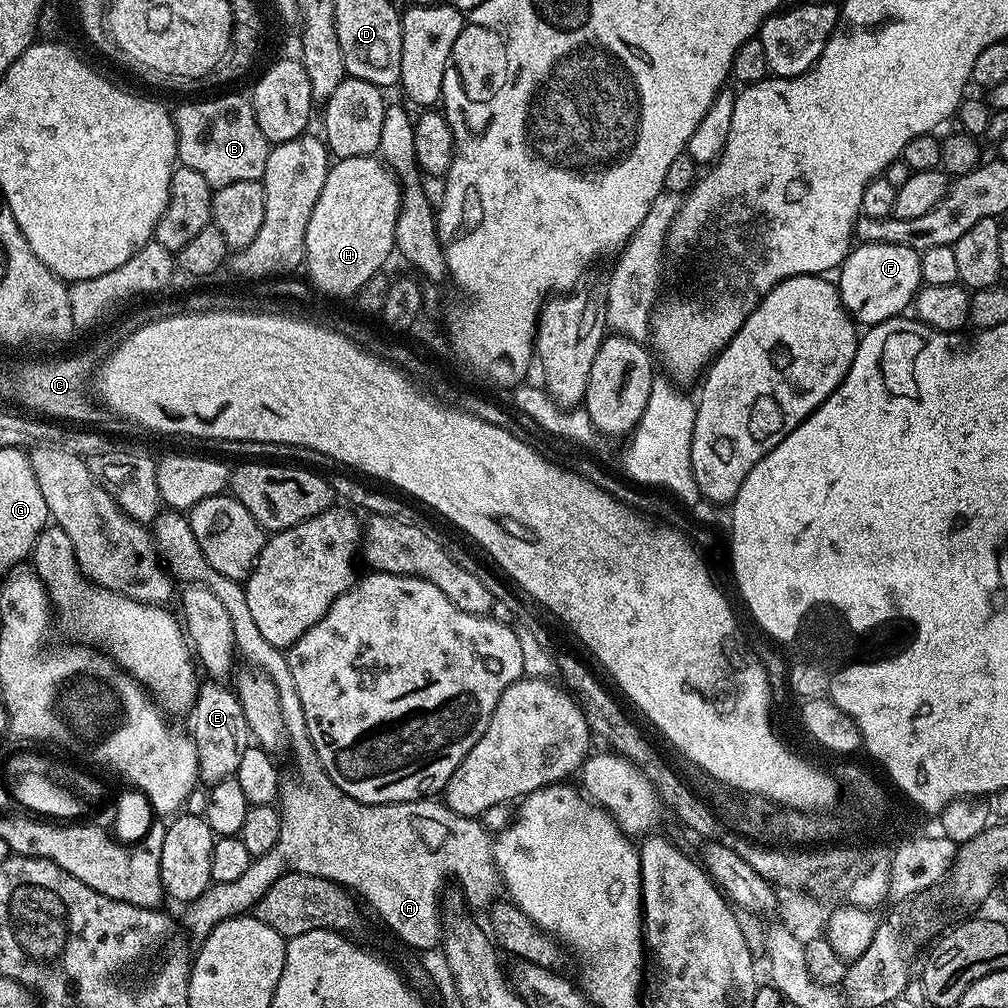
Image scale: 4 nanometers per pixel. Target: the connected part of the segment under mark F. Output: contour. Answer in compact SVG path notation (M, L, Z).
M886 242L857 243L840 264L838 274L840 297L852 319L860 326L881 324L907 313L922 287L920 253L910 246Z

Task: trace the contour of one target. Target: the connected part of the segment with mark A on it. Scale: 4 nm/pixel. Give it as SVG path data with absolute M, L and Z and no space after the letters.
M161 511L154 521L154 537L163 563L177 581L199 582L203 587L214 590L214 594L218 594L218 598L222 598L222 606L226 606L226 610L229 611L230 618L234 622L237 653L243 659L245 656L253 669L268 676L278 694L278 706L282 710L282 726L290 741L290 748L292 744L292 756L296 759L292 773L289 776L287 773L280 785L278 807L282 822L282 834L278 834L275 850L266 853L265 856L253 859L246 874L242 874L242 878L238 878L238 882L213 883L207 892L187 905L185 912L188 913L184 916L184 924L188 927L189 934L193 936L193 941L199 942L206 939L210 930L214 930L214 926L218 926L224 920L251 913L255 909L256 903L260 901L262 894L274 882L278 882L278 878L287 871L321 876L353 890L359 897L362 897L362 900L364 896L363 903L365 905L368 903L384 919L385 926L406 947L417 948L420 952L428 952L435 944L437 947L441 943L442 889L445 887L443 884L447 876L453 876L461 884L457 885L462 889L469 909L477 910L476 908L484 907L487 909L497 899L502 888L500 872L496 869L496 859L492 853L493 833L488 833L480 825L479 819L460 816L454 810L450 810L447 804L436 798L394 802L393 804L360 804L354 798L345 796L340 791L340 787L324 772L322 762L316 756L312 740L308 737L306 714L302 710L302 698L298 698L298 689L294 687L294 674L290 674L290 662L285 649L274 646L271 642L266 642L266 638L262 638L262 633L258 631L258 625L254 623L254 617L250 614L250 606L246 602L243 583L218 574L218 570L214 570L210 566L210 562L206 562L206 558L198 546L198 538L194 538L194 530L190 530L190 522L183 511Z

